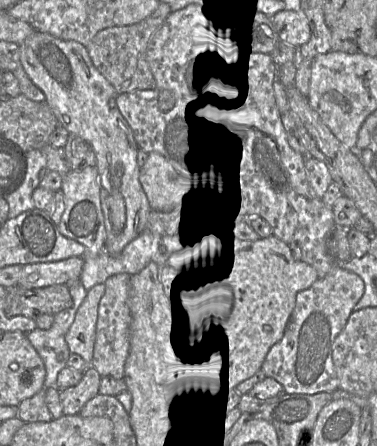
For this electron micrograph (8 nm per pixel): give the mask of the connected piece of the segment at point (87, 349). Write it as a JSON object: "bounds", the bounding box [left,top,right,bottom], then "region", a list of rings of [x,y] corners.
{"bounds":[65,283,105,365],"region":[[[105,283],[97,284],[88,290],[65,336],[70,352],[80,355],[90,365],[96,341],[98,309],[105,290]]]}

